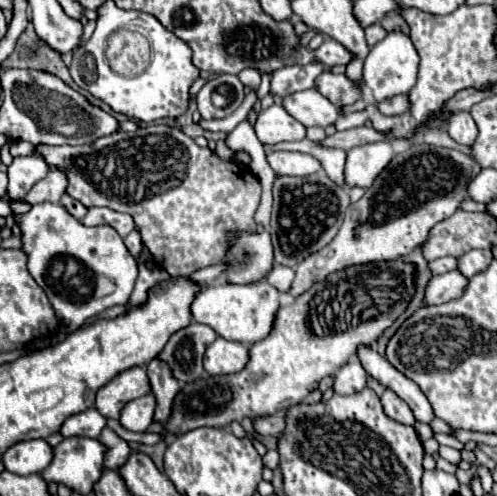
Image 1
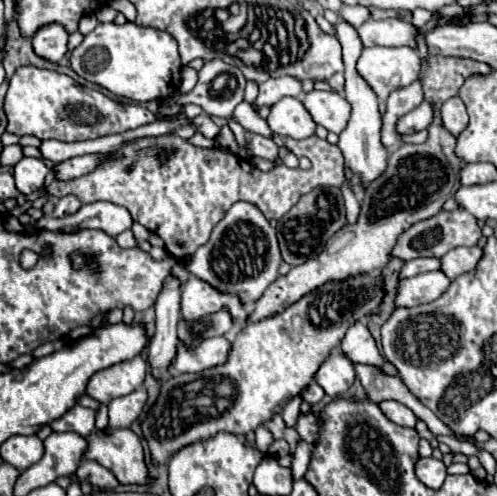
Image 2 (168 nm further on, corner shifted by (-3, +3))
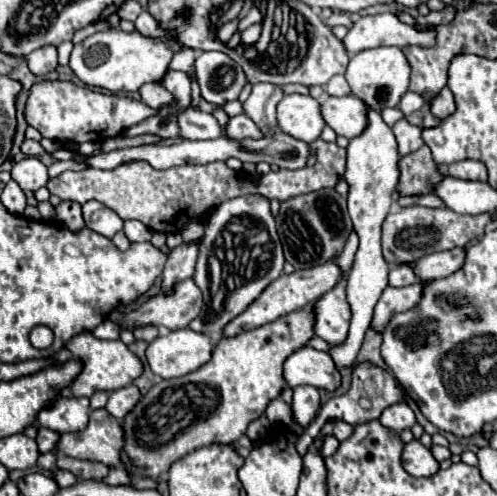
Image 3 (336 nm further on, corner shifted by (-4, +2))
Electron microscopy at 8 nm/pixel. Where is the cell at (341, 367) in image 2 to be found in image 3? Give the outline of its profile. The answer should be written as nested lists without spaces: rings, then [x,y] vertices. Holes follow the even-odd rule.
[[[309,345],[301,347],[285,359],[283,377],[289,387],[313,385],[317,389],[335,391],[341,383],[333,359],[325,351],[317,351]]]

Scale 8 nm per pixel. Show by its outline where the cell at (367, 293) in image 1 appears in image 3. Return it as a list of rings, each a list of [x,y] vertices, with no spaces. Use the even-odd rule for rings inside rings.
[[[303,307],[259,329],[239,333],[237,337],[231,337],[231,339],[223,337],[213,347],[211,359],[205,365],[201,365],[197,371],[177,377],[177,379],[159,381],[157,385],[153,385],[147,391],[147,395],[143,395],[139,403],[125,415],[121,423],[123,453],[129,463],[127,467],[131,467],[131,475],[157,479],[159,475],[167,473],[171,463],[181,459],[185,453],[191,453],[211,443],[233,445],[247,431],[247,425],[259,415],[263,415],[267,403],[275,399],[285,387],[285,379],[283,379],[285,357],[289,357],[293,351],[307,345],[311,337],[313,337],[313,311],[311,307]]]

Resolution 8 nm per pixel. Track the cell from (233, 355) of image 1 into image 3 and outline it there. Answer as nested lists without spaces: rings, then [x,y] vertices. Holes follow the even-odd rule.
[[[177,329],[157,337],[147,347],[147,363],[161,379],[183,377],[209,361],[213,343],[193,329]]]

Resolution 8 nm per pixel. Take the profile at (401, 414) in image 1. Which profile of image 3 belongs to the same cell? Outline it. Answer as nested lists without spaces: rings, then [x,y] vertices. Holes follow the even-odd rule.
[[[393,403],[381,413],[379,423],[385,425],[387,429],[391,429],[391,431],[401,433],[403,429],[411,429],[413,427],[415,413],[409,409],[407,403]]]

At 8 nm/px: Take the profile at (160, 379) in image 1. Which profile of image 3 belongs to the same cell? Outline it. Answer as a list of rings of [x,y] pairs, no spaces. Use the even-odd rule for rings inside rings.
[[[181,243],[179,247],[169,251],[163,269],[163,291],[171,291],[175,283],[193,277],[197,263],[197,245],[199,243]]]

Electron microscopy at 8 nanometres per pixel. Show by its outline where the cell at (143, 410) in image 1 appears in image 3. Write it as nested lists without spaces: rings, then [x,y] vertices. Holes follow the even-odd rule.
[[[125,385],[121,389],[111,391],[105,409],[109,411],[109,415],[113,415],[115,419],[121,421],[137,405],[139,397],[141,397],[141,393],[139,393],[139,389],[135,385]]]

